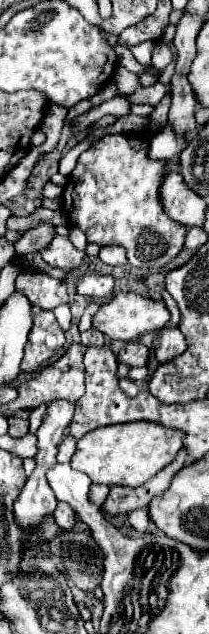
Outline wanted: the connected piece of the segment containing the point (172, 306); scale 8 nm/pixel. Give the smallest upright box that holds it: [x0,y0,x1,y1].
[162,289,180,326]

